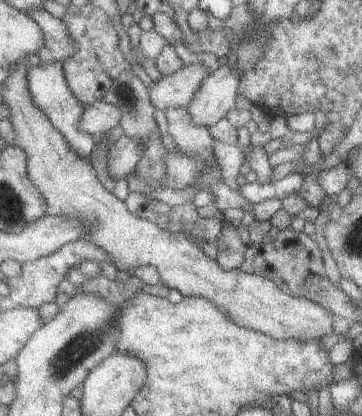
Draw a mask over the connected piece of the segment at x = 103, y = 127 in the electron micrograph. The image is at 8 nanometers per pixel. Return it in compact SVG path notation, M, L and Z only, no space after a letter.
M100 101L92 102L84 107L81 118L77 121L77 130L98 136L105 135L113 126L117 126L120 121L121 111L118 106Z

